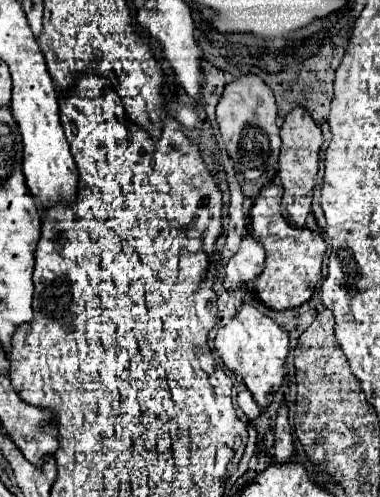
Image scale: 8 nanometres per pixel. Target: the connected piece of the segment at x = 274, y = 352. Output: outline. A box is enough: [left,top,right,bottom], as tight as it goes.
[216,302,288,408]

